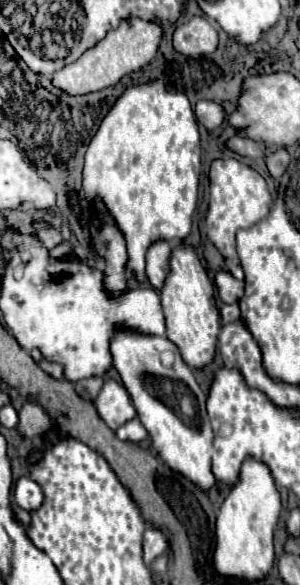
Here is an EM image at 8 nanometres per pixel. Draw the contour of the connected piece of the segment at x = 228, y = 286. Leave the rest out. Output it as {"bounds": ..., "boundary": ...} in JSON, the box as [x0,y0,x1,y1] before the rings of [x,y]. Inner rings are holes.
{"bounds":[215,272,245,304],"boundary":[[[219,272],[215,276],[215,286],[217,286],[217,294],[223,302],[227,304],[233,304],[233,302],[239,302],[241,296],[245,292],[245,283],[241,280],[235,280],[231,276],[231,272]]]}

